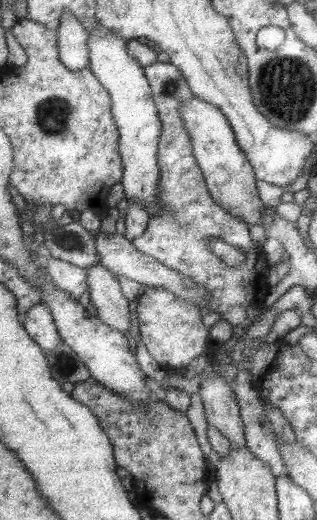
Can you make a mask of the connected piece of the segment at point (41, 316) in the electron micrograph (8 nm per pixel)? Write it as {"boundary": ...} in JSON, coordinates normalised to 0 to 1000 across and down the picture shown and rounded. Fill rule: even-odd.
{"boundary":[[[136,583],[91,590],[66,619],[76,635],[88,637],[88,642],[132,673],[164,673],[192,660],[164,604]]]}

